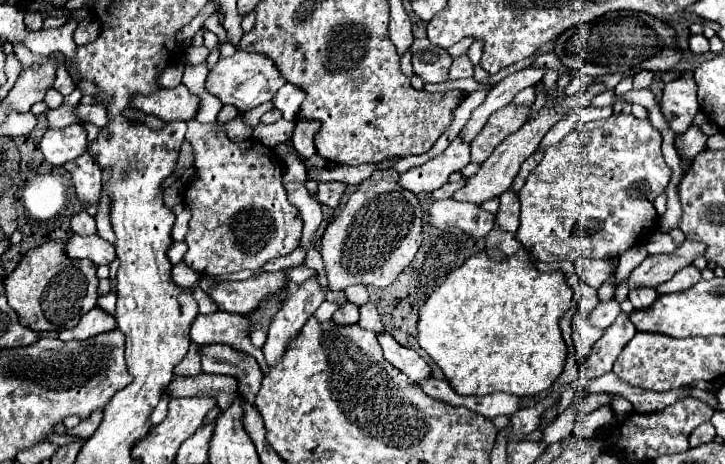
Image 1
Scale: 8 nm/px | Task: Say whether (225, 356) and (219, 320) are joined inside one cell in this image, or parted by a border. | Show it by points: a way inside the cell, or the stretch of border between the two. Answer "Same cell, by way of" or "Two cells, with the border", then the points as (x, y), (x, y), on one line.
Two cells, with the border (199, 346), (224, 344), (238, 351), (243, 351), (257, 360), (263, 376)

